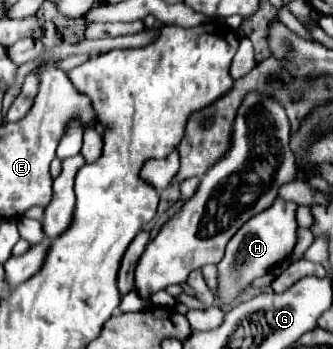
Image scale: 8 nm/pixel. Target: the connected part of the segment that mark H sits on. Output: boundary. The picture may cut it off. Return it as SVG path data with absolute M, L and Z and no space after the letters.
M281 197L263 213L251 217L227 243L223 259L217 263L217 289L215 297L221 307L231 305L243 291L251 287L251 283L263 277L275 263L287 259L295 247L295 209L297 205L291 201L283 201Z

